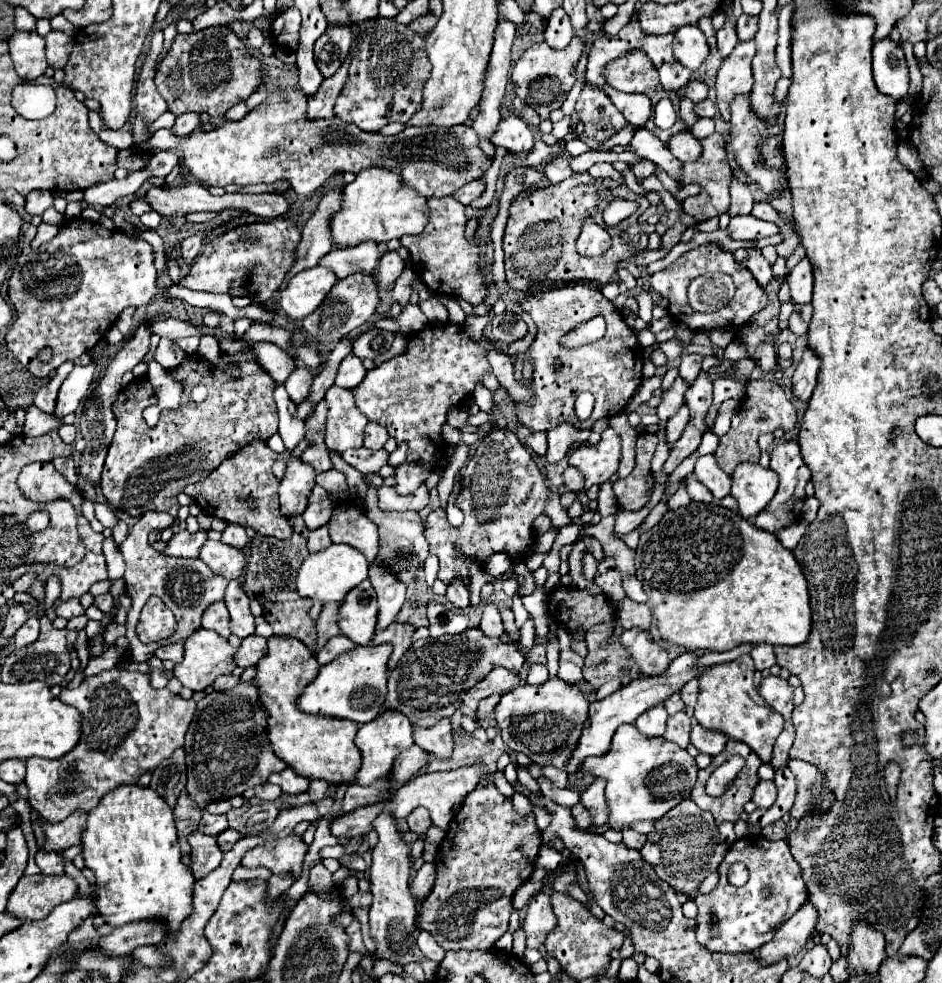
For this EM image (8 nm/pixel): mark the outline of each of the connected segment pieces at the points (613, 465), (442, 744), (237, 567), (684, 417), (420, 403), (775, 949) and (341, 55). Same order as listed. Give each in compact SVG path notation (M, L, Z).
M608 427L602 433L602 439L600 439L598 445L594 445L594 447L578 447L570 455L568 461L570 461L572 467L576 467L584 475L586 487L592 487L596 483L602 485L618 469L618 461L620 461L618 433Z
M440 719L432 727L414 727L414 743L438 757L450 757L454 747L450 719Z
M206 541L200 549L200 559L216 575L222 575L226 579L238 579L244 565L246 565L244 551L224 545L222 541Z
M684 405L684 407L682 407L674 417L670 417L668 423L666 423L666 441L668 441L668 445L674 445L674 443L680 439L686 423L688 423L688 411L686 411L686 405Z
M428 323L422 331L418 331L406 347L406 353L374 367L366 373L364 381L352 389L356 407L366 415L368 421L382 423L388 433L398 441L408 443L408 457L406 461L396 469L396 489L406 495L410 491L416 491L420 483L426 481L426 477L436 471L436 467L442 463L442 451L444 443L440 439L440 427L446 423L446 413L450 407L462 405L466 397L472 395L472 389L482 383L482 375L490 371L490 365L486 363L486 351L482 351L482 339L472 341L462 325L452 323Z
M806 901L786 923L780 925L774 939L766 943L762 949L758 949L760 961L764 965L770 965L778 959L800 953L806 941L810 939L810 933L816 927L816 921L818 921L818 911L810 901Z
M328 27L322 37L318 37L314 45L314 59L324 77L336 73L336 69L346 59L354 37L350 27Z

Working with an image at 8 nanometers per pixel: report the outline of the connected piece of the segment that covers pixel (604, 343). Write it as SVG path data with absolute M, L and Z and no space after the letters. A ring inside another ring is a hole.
M576 283L568 287L558 287L540 295L528 295L520 299L520 305L536 323L538 335L534 343L530 345L530 349L518 355L514 363L514 371L516 371L514 377L522 385L526 385L526 379L522 377L524 363L530 363L534 367L532 381L528 383L528 387L534 391L534 403L530 407L514 405L518 423L528 427L530 431L548 431L560 419L560 421L576 423L576 427L580 429L590 429L594 421L616 415L618 411L624 411L628 401L636 393L638 385L642 383L644 355L634 331L626 327L620 311L614 309L614 305L602 297L600 289L596 289L596 285ZM596 315L602 315L608 323L606 335L602 339L572 351L560 347L558 341L564 333L568 333L578 323L588 321ZM582 391L590 391L596 397L594 411L590 419L586 421L580 421L574 413L574 401Z

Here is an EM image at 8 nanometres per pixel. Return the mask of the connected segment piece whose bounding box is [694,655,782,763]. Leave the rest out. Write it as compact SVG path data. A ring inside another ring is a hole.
M742 655L732 663L714 665L698 681L700 681L700 695L698 695L698 705L694 707L696 721L710 731L724 733L728 739L750 745L750 749L754 749L764 763L770 763L772 745L782 731L782 715L778 715L754 689L752 657Z

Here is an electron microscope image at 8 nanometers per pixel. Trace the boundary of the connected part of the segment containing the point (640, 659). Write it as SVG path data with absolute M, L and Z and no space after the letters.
M640 629L624 631L618 637L618 641L628 651L628 655L638 663L642 675L654 677L654 675L662 675L668 669L670 665L668 653L658 643L654 643L644 631Z

